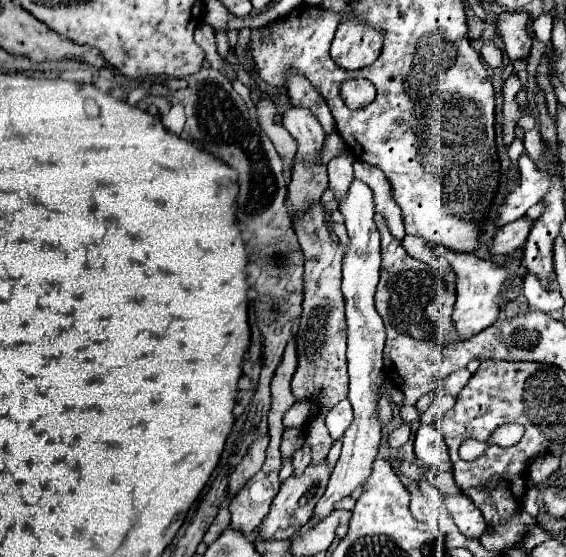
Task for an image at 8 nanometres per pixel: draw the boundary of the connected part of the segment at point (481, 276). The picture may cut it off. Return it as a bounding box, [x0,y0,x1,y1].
[433,246,509,338]

